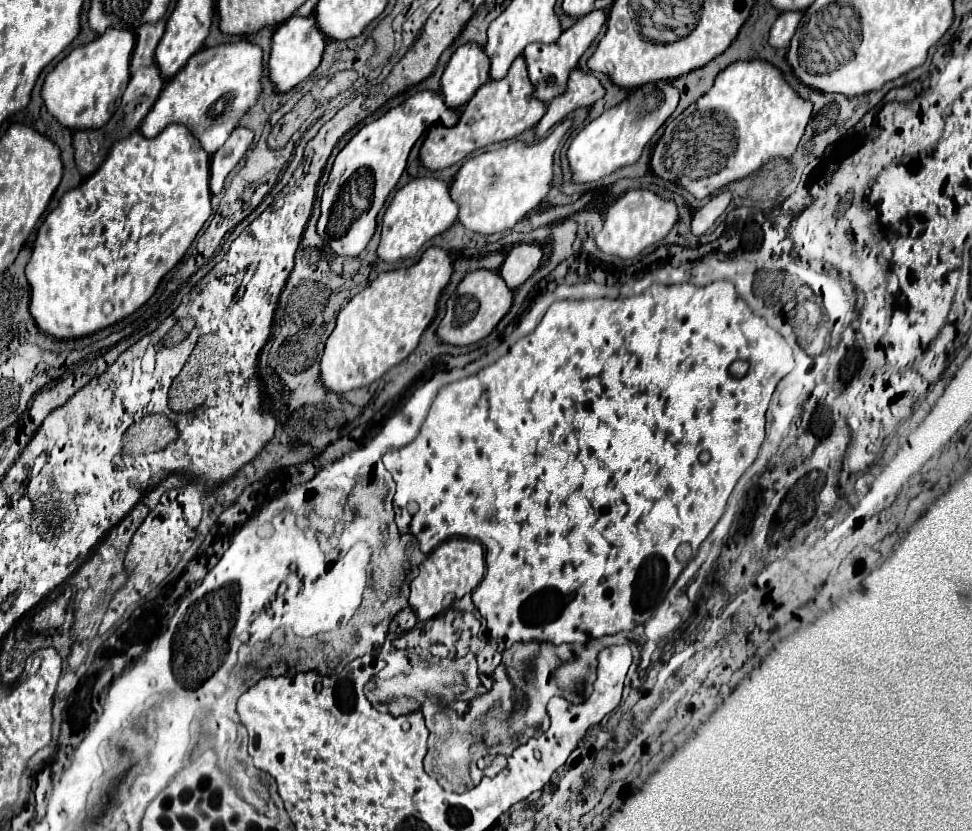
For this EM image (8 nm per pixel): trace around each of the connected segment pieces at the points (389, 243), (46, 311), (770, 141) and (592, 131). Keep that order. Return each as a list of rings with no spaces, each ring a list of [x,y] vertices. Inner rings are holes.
[[[422,176],[422,178],[410,180],[404,188],[400,188],[394,194],[394,198],[384,214],[378,256],[384,262],[414,258],[430,238],[434,238],[436,234],[442,234],[446,228],[450,228],[456,222],[456,216],[458,216],[458,206],[450,198],[448,182],[432,178],[432,176]]]
[[[170,124],[154,140],[146,140],[140,132],[134,132],[114,142],[94,176],[88,176],[78,188],[66,192],[38,228],[34,252],[26,266],[26,278],[32,288],[30,314],[38,328],[56,340],[82,338],[130,316],[146,304],[158,282],[182,260],[208,220],[212,210],[208,180],[210,156],[186,126]]]
[[[770,62],[730,64],[694,108],[688,108],[666,126],[652,152],[652,172],[704,200],[730,182],[754,174],[768,160],[792,156],[810,114],[812,102],[800,98]]]
[[[668,82],[646,84],[634,90],[624,102],[606,110],[594,122],[590,122],[570,144],[568,160],[572,168],[574,182],[594,182],[612,174],[622,166],[636,164],[642,156],[644,146],[656,134],[656,130],[668,120],[668,116],[678,106],[678,90]]]

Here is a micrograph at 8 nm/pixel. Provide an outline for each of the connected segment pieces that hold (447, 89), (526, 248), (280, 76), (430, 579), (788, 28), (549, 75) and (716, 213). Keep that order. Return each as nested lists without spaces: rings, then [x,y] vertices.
[[[468,42],[460,46],[444,74],[442,74],[442,96],[450,108],[462,108],[474,92],[490,80],[490,60],[482,46]]]
[[[518,244],[508,252],[500,276],[504,278],[510,290],[516,290],[540,268],[540,262],[542,262],[542,248],[538,244]]]
[[[292,16],[286,22],[282,22],[272,38],[272,52],[270,52],[270,62],[268,62],[270,80],[274,82],[276,92],[288,92],[296,84],[300,84],[304,78],[308,78],[322,60],[324,44],[326,44],[326,36],[318,28],[314,16],[306,16],[306,18]]]
[[[448,540],[440,544],[418,568],[418,576],[410,584],[410,608],[420,622],[428,622],[442,614],[442,598],[452,592],[462,598],[478,588],[484,578],[484,550],[476,540]]]
[[[782,12],[770,30],[770,46],[786,48],[802,20],[802,12]]]
[[[592,10],[588,12],[586,16],[578,18],[574,26],[570,26],[568,30],[562,32],[562,36],[552,42],[552,44],[530,44],[526,50],[524,50],[524,58],[526,58],[526,64],[528,64],[528,74],[530,74],[530,80],[534,84],[534,90],[536,90],[536,96],[542,100],[542,102],[550,102],[554,100],[556,96],[560,96],[564,90],[566,90],[566,82],[568,82],[568,74],[570,70],[576,68],[580,56],[588,50],[588,46],[594,42],[594,38],[600,34],[602,26],[606,22],[606,16],[602,10]]]
[[[724,190],[720,194],[716,194],[706,206],[696,210],[696,214],[692,218],[692,234],[702,236],[724,214],[724,210],[728,208],[730,202],[732,202],[732,192]]]

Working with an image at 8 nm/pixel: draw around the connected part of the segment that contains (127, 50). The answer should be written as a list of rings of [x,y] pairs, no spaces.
[[[130,30],[104,32],[94,42],[74,48],[46,76],[42,98],[48,112],[66,128],[100,128],[110,120],[120,102],[120,92],[130,78],[130,58],[134,50],[134,34]]]

